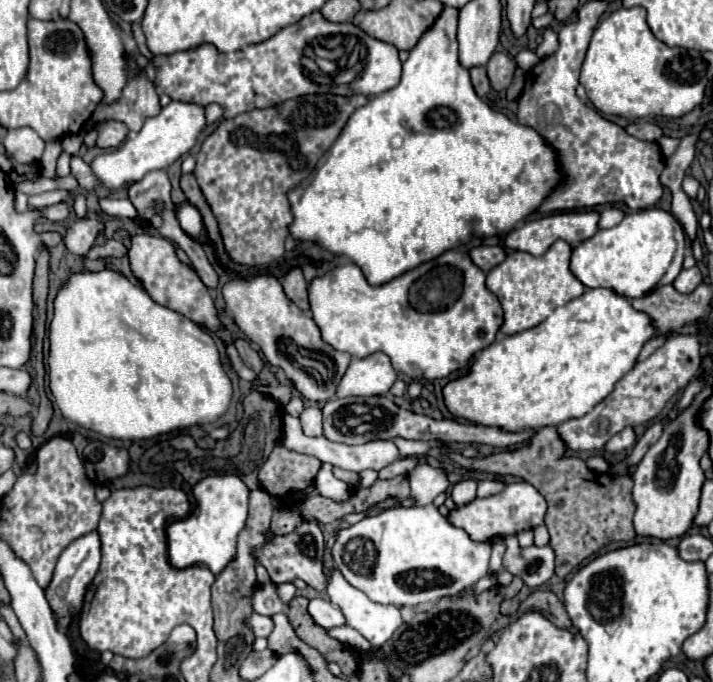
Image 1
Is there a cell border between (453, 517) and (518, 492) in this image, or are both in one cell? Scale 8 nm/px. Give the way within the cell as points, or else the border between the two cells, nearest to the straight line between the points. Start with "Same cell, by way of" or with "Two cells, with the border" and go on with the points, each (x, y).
Same cell, by way of (483, 505)

